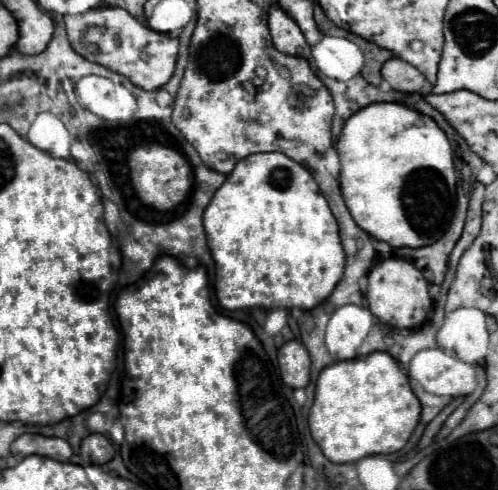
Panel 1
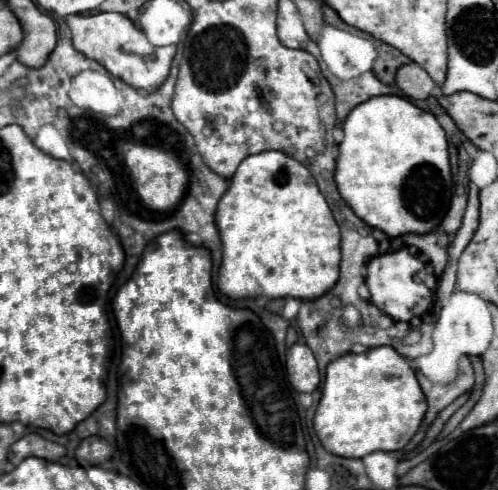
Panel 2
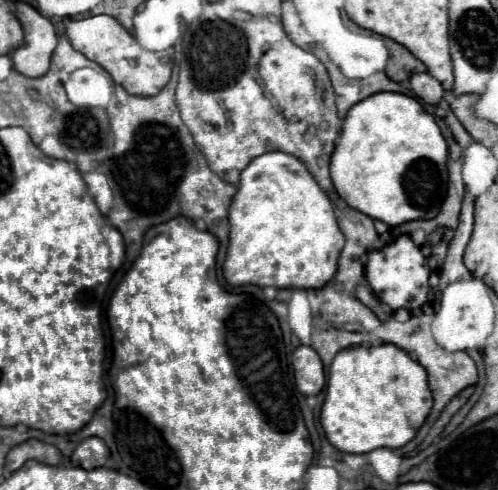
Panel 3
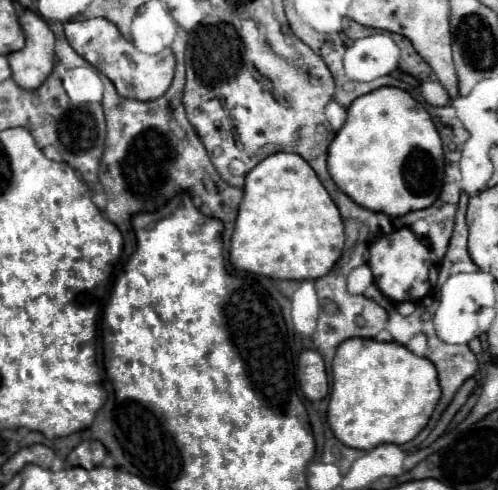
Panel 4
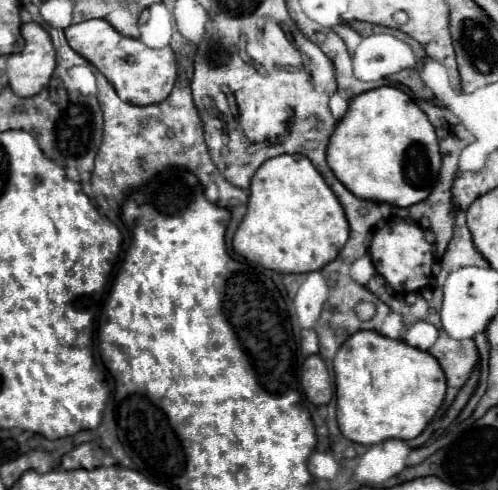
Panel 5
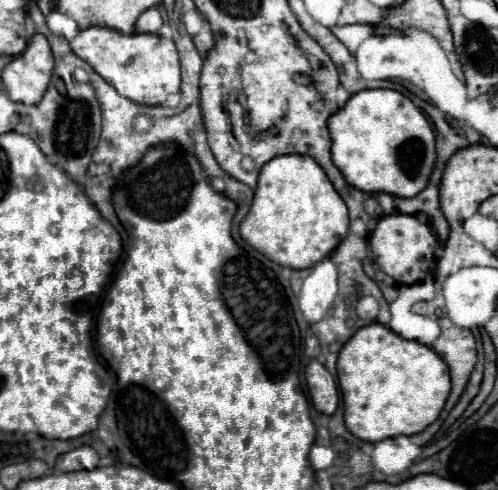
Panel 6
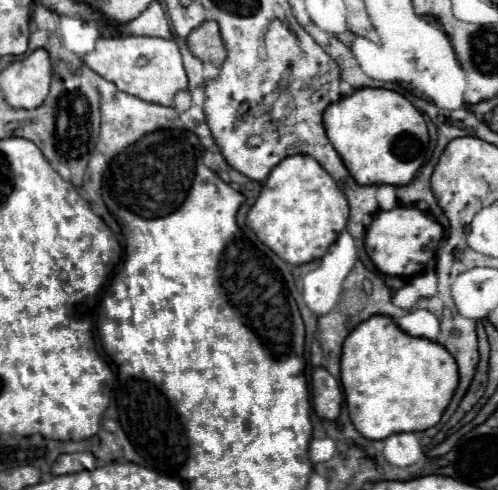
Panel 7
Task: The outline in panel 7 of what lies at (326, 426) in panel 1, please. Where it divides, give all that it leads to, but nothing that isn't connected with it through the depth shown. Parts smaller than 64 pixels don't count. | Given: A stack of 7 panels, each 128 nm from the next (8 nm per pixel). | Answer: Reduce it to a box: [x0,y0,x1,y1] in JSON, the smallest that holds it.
[340,316,458,440]

